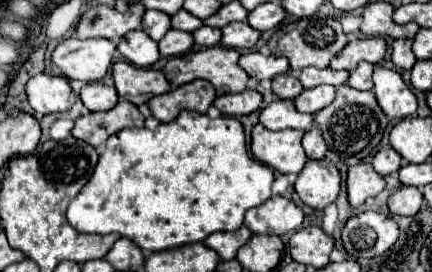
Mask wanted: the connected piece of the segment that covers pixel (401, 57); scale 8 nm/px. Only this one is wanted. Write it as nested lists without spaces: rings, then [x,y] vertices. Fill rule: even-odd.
[[[398,39],[392,45],[392,63],[400,69],[412,69],[416,63],[416,57],[412,53],[412,41],[410,39]]]

